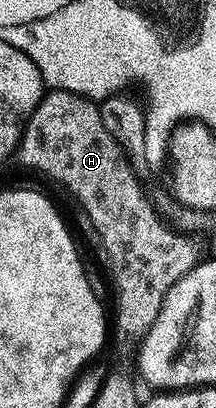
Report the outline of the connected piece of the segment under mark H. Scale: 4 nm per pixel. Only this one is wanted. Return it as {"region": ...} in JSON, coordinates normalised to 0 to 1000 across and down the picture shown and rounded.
{"region":[[[218,221],[167,267],[125,292],[93,333],[93,358],[74,370],[79,387],[102,387],[120,409],[292,449],[361,485],[370,505],[398,515],[426,554],[472,583],[472,605],[509,632],[509,664],[528,672],[528,703],[546,711],[546,779],[523,779],[519,797],[537,809],[579,809],[583,792],[639,792],[606,814],[634,841],[704,806],[704,787],[759,748],[759,728],[852,669],[870,669],[921,642],[926,625],[898,608],[903,588],[829,574],[810,559],[773,554],[727,525],[681,471],[657,471],[644,431],[602,409],[602,390],[560,353],[523,341],[519,328],[481,316],[458,277],[458,255],[431,243],[398,243],[329,223]]]}

